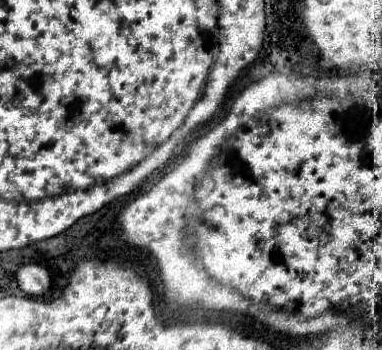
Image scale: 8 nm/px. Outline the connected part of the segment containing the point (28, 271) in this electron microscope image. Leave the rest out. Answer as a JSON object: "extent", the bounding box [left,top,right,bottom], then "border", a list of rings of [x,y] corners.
{"extent":[16,263,52,295],"border":[[[36,263],[18,267],[16,281],[18,281],[18,287],[26,295],[44,295],[50,289],[50,283],[52,283],[50,271],[42,265],[36,265]]]}

